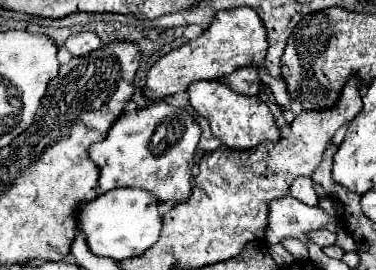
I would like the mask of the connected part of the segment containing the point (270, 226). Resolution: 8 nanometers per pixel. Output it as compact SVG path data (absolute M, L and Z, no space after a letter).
M291 196L275 198L269 204L269 220L265 228L265 240L269 244L279 244L287 238L297 238L303 244L309 242L309 232L315 228L327 228L337 232L339 220L325 216L325 212L315 206L301 204Z

